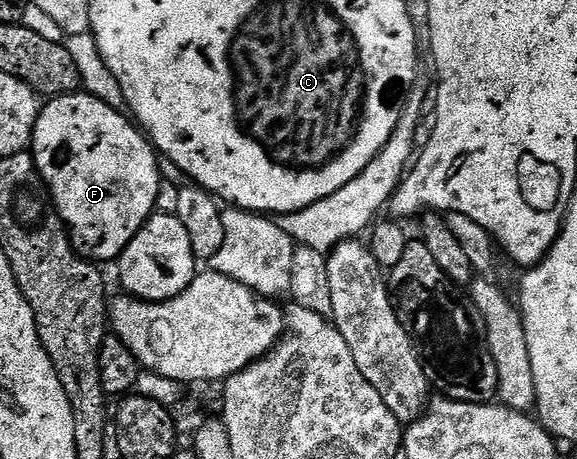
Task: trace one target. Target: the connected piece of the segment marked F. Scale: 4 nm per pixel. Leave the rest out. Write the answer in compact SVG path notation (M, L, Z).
M65 94L49 99L41 107L30 151L56 212L67 225L72 247L89 262L119 261L138 230L157 211L156 199L162 181L160 160L148 137L124 112L106 106L106 102L87 94Z

